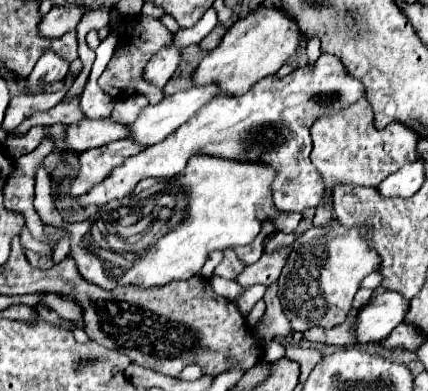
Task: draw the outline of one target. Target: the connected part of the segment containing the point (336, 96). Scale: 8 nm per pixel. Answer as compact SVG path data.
M322 53L314 65L304 65L294 69L286 77L264 77L256 85L252 85L240 97L214 97L206 107L200 109L196 117L186 121L180 129L176 129L166 141L158 145L146 147L138 155L128 157L120 167L116 167L100 185L96 185L90 193L78 197L82 207L104 205L112 199L120 199L138 185L138 181L146 177L170 179L186 167L188 159L198 153L218 155L228 159L250 159L264 161L278 171L278 177L272 185L274 205L280 211L304 211L308 207L329 204L333 206L332 195L326 189L322 178L312 161L312 137L310 125L330 113L340 113L352 103L364 99L364 85L346 73L342 61L330 53Z

